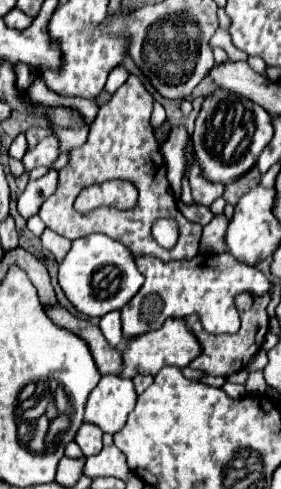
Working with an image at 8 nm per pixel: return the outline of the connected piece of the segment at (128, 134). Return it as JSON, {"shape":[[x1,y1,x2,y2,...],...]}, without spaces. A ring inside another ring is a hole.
{"shape":[[130,76,122,88,116,90,112,100,100,108,98,118,90,126,90,136,86,144,82,144,76,150,70,150,68,164,58,172,58,188,56,192,40,206,38,216,46,224,46,228,54,230,56,234,76,240,82,236,88,236,92,232,100,232,110,236,112,240,124,244,134,256,156,256,162,262,170,260,190,260,198,254,198,242,202,234,202,226,188,222,178,206,174,192,166,180,166,166,164,158,160,154,160,146,154,138,154,130,150,126,150,114,152,114,154,98,144,88,140,78],[108,180,128,180,138,190,138,202,130,210,118,210,118,208,96,208,88,214,78,214,74,210,74,200,80,194,80,190,102,184],[158,218,174,218,180,228,178,244,172,250,164,250,158,246,150,234,150,226]]}

